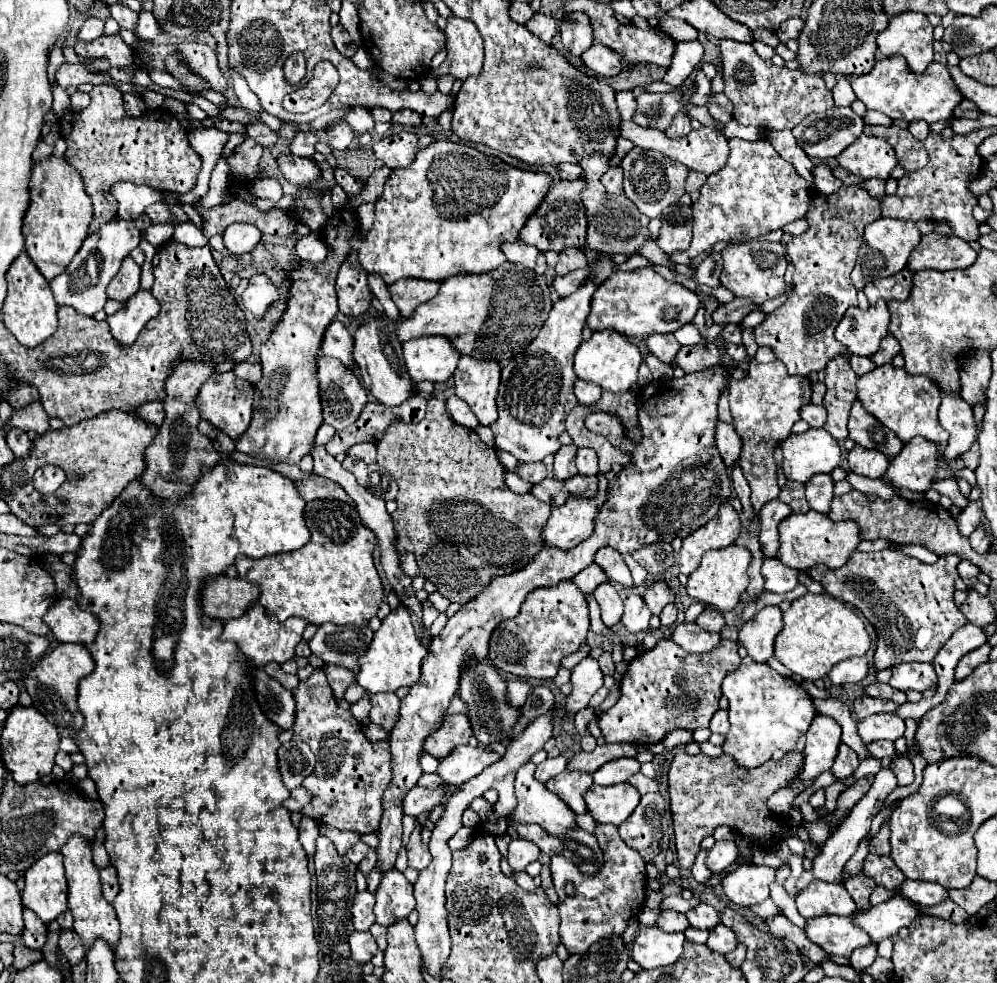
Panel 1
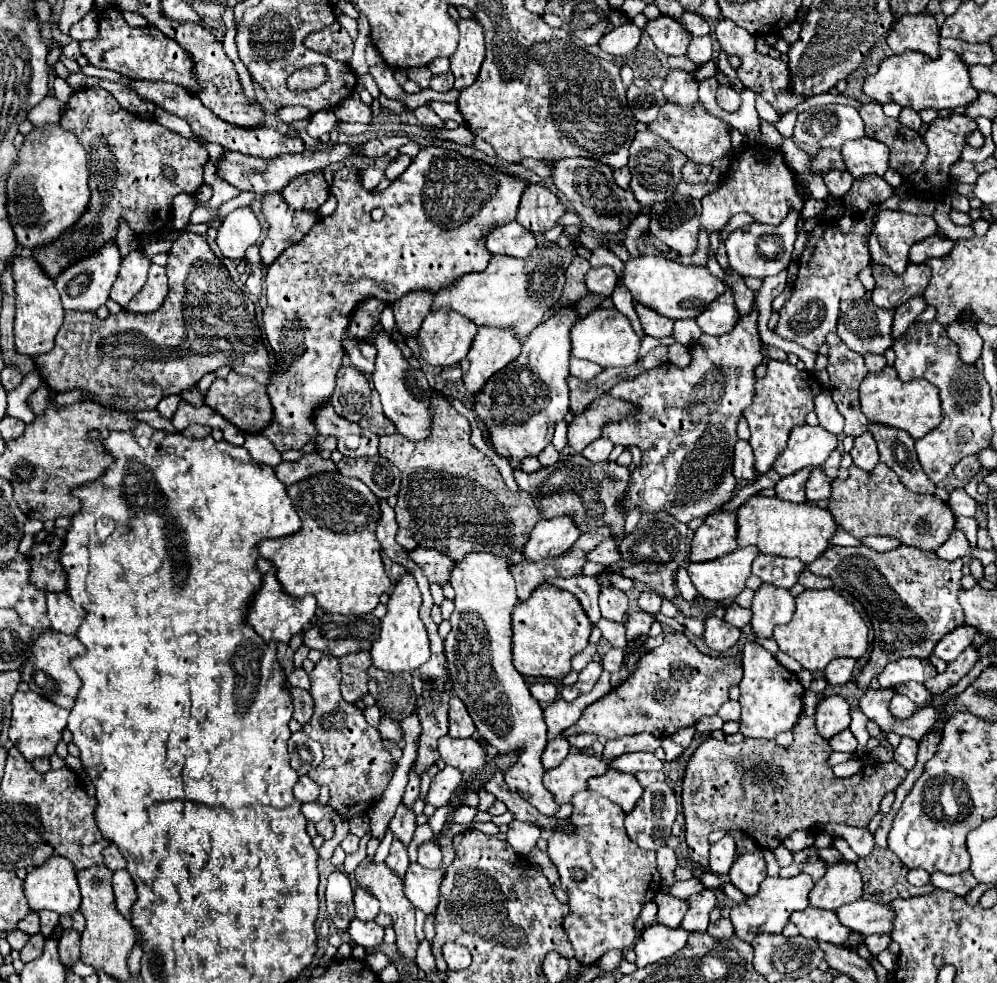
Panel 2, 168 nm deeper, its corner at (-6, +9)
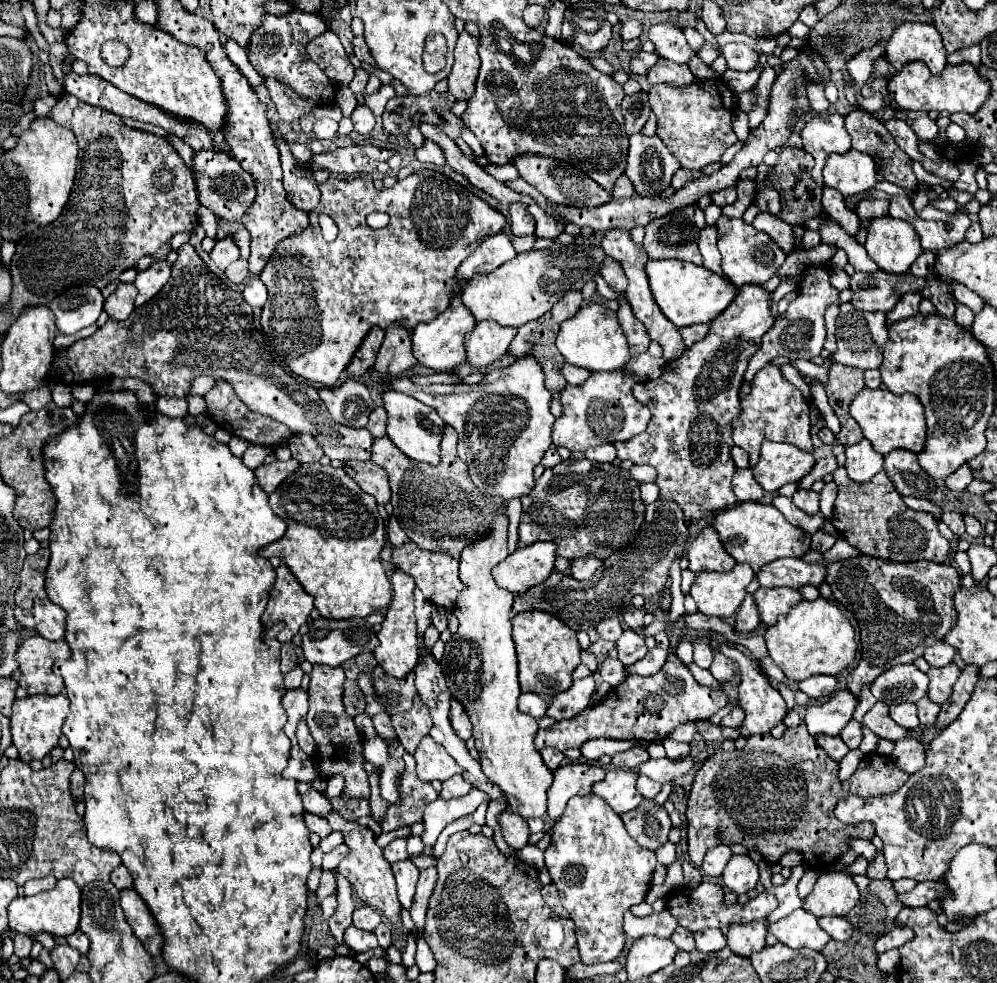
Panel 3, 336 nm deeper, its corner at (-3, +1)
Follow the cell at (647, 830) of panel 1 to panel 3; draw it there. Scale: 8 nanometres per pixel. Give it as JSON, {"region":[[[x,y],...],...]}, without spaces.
{"region":[[[643,800],[635,810],[623,816],[629,836],[647,850],[657,850],[667,842],[671,830],[671,818],[663,806],[655,800]]]}

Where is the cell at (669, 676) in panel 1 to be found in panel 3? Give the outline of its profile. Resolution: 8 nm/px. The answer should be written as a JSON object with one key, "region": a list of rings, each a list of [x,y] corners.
{"region":[[[669,654],[663,668],[647,678],[627,676],[625,682],[611,688],[603,702],[597,706],[585,708],[581,714],[561,720],[555,726],[543,730],[539,728],[535,736],[535,746],[541,750],[553,746],[557,750],[581,748],[587,740],[593,738],[611,738],[611,740],[639,740],[639,742],[661,742],[677,726],[687,722],[699,722],[711,718],[729,702],[725,692],[715,692],[709,686],[699,684],[687,666],[675,656]]]}

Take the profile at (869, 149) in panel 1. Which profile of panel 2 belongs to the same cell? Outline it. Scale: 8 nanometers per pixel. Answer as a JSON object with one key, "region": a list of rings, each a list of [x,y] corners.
{"region":[[[868,136],[860,140],[848,140],[848,144],[842,144],[840,152],[846,170],[854,180],[860,180],[866,174],[884,176],[888,170],[888,148],[882,142],[870,140]]]}

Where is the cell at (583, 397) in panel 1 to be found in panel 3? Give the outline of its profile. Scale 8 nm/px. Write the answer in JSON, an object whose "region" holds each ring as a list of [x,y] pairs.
{"region":[[[565,364],[561,368],[565,380],[571,384],[571,386],[579,386],[579,384],[585,384],[585,380],[591,376],[591,372],[587,368],[581,368],[581,366],[573,366],[573,364]]]}

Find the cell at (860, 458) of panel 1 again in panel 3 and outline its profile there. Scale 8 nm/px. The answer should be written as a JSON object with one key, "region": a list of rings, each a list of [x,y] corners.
{"region":[[[865,438],[859,444],[847,446],[845,456],[847,456],[845,470],[849,478],[855,482],[867,482],[877,472],[883,470],[883,456]]]}

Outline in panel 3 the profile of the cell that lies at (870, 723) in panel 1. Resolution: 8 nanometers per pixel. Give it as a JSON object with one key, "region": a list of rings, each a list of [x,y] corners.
{"region":[[[905,702],[905,704],[891,704],[889,706],[889,712],[891,712],[891,718],[899,726],[903,726],[907,730],[913,730],[913,728],[919,726],[919,718],[917,718],[915,704],[909,704],[909,702]]]}

